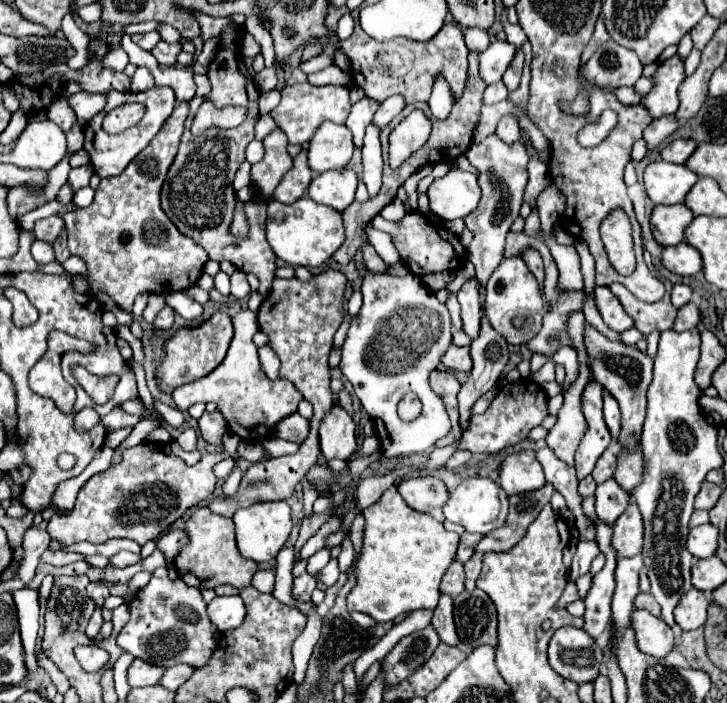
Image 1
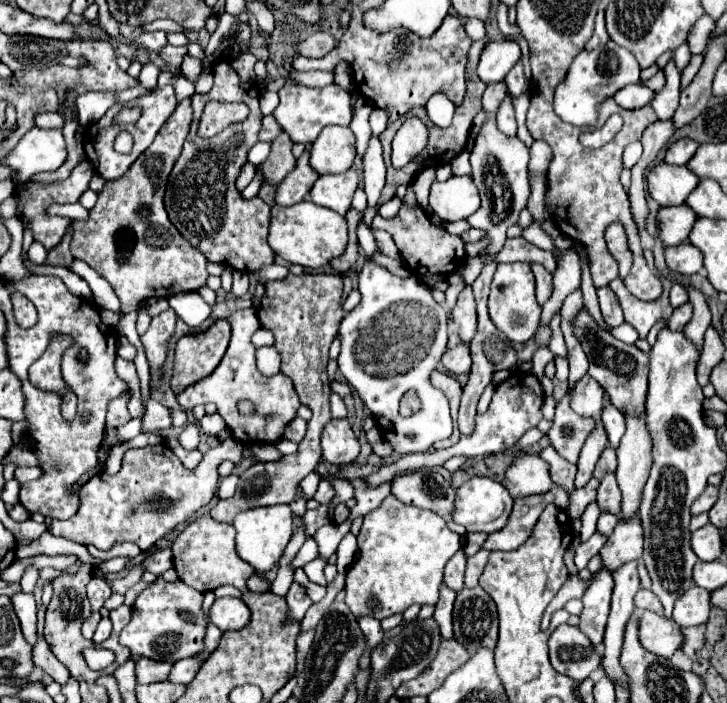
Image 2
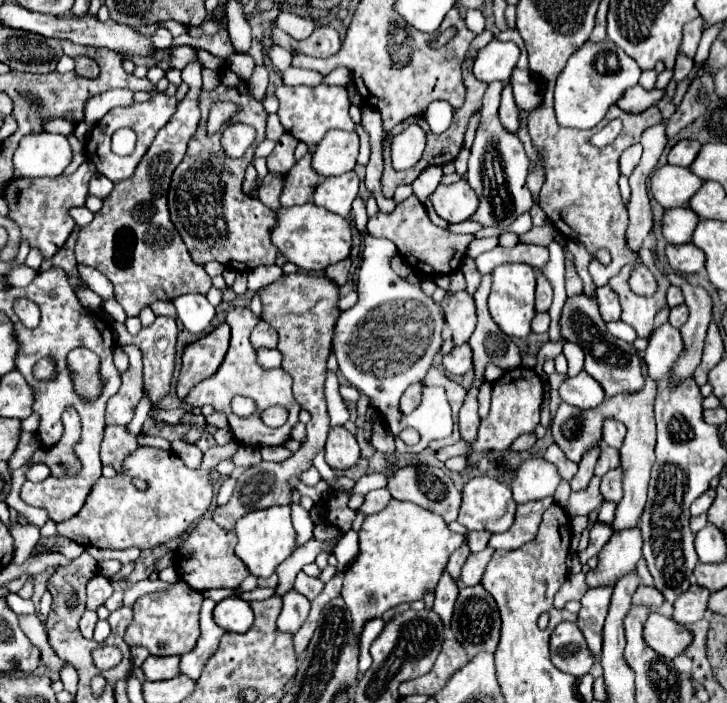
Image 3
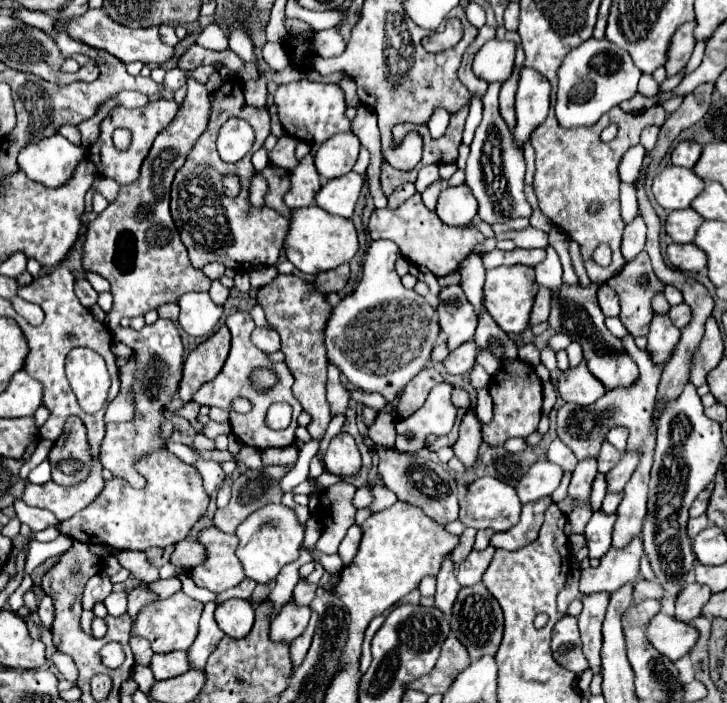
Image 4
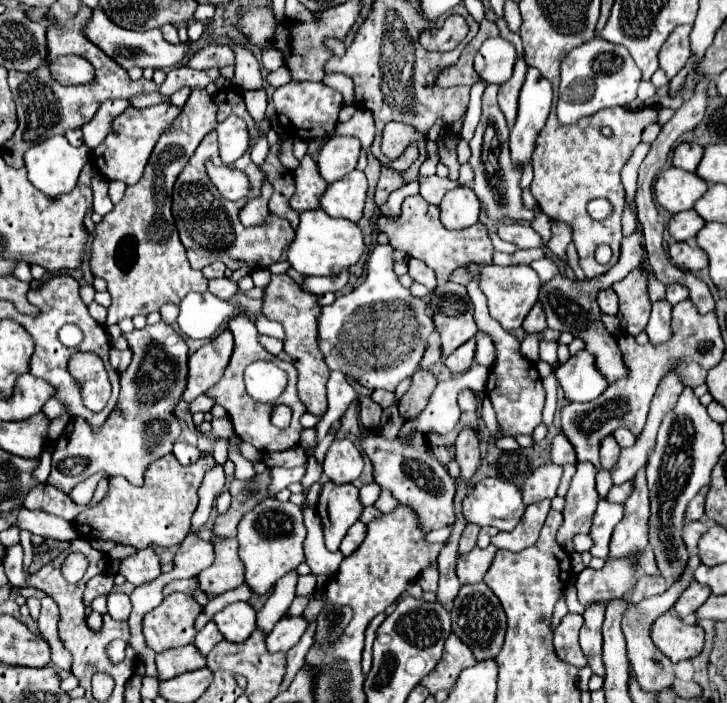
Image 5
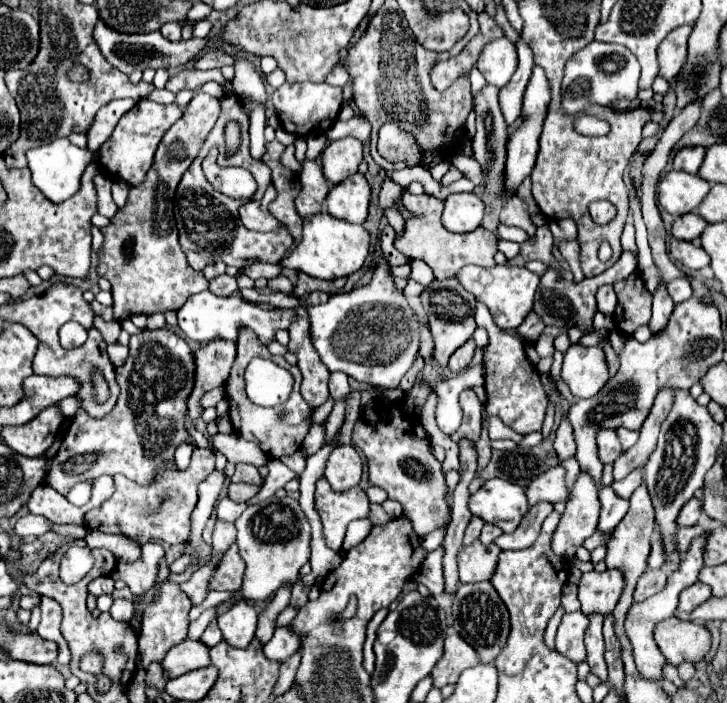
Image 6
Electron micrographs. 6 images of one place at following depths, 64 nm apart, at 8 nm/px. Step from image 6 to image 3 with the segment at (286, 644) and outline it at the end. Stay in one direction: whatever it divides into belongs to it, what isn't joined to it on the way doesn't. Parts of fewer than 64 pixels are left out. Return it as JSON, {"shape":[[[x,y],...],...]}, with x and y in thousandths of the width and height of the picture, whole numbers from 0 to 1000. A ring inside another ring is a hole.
{"shape":[[[399,836],[399,842],[393,842],[391,848],[388,873],[382,879],[382,896],[407,902],[410,893],[418,888],[424,871],[426,871],[426,856],[413,842]]]}

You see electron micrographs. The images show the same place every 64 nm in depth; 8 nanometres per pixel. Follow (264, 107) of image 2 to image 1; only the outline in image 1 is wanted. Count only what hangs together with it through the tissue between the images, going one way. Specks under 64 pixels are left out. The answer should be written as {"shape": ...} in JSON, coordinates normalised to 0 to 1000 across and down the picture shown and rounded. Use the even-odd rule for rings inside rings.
{"shape":[[[376,127],[358,134],[355,144],[358,164],[371,162],[371,159],[384,148],[387,131]]]}

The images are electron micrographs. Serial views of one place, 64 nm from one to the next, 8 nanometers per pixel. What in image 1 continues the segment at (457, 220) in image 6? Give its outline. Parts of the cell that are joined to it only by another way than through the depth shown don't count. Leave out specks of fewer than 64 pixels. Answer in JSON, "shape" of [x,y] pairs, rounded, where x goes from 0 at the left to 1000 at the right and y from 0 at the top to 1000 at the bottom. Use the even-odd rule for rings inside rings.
{"shape":[[[619,230],[619,242],[611,253],[600,253],[591,267],[589,267],[589,282],[591,282],[591,299],[608,310],[608,313],[627,313],[627,310],[641,310],[657,290],[660,284],[660,265],[655,262],[655,250],[646,245],[638,245],[627,236],[627,230]]]}

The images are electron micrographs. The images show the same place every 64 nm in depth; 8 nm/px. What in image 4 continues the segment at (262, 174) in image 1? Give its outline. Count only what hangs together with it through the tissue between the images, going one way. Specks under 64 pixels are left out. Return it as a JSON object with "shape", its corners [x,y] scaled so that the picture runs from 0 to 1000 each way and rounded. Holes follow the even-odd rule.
{"shape":[[[391,191],[388,196],[382,196],[382,205],[377,208],[374,216],[369,216],[369,225],[371,225],[371,233],[380,236],[380,239],[391,239],[391,242],[402,242],[410,228],[404,225],[404,211],[407,211],[410,199],[404,199],[402,193]]]}

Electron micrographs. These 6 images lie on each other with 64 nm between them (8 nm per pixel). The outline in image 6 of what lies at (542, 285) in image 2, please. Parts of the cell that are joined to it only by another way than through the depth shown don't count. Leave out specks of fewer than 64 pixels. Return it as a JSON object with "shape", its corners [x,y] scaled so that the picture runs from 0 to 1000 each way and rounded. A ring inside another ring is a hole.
{"shape":[[[732,441],[724,455],[713,464],[713,475],[724,484],[740,484],[740,478],[746,475],[746,469],[751,467],[751,461],[743,455],[743,450],[737,450],[737,444]]]}

